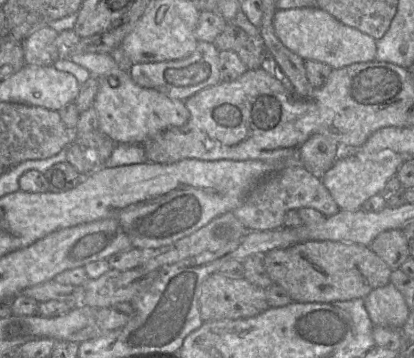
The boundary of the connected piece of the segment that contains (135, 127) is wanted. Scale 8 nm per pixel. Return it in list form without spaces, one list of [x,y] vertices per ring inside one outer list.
[[[75,54],[70,58],[86,68],[99,80],[93,107],[97,112],[99,130],[116,144],[142,145],[148,138],[171,127],[184,126],[190,119],[185,101],[171,99],[154,89],[136,84],[128,71],[122,70],[107,54]]]

